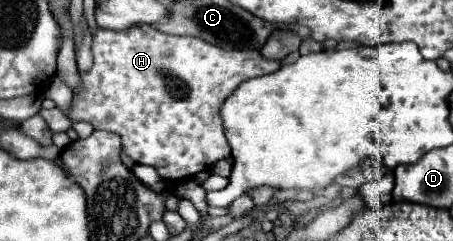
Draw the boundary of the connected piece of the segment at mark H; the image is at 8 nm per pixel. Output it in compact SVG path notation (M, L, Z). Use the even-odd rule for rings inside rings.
M137 25L131 27L127 31L111 31L111 29L97 29L95 37L93 37L93 67L87 73L81 73L83 79L83 89L73 97L73 107L71 107L71 119L73 121L87 121L91 123L95 129L105 129L111 133L117 133L123 139L123 153L133 161L133 163L141 163L141 165L151 165L157 169L157 173L165 179L165 181L179 181L179 179L187 179L193 177L199 171L211 169L217 161L227 159L231 155L229 143L225 141L225 133L223 133L223 125L221 125L221 105L223 101L245 81L257 75L267 75L279 69L279 61L267 61L259 51L227 51L221 49L217 45L209 45L207 41L201 41L197 37L175 37L175 35L167 35L161 33L157 29L153 29L151 25Z

